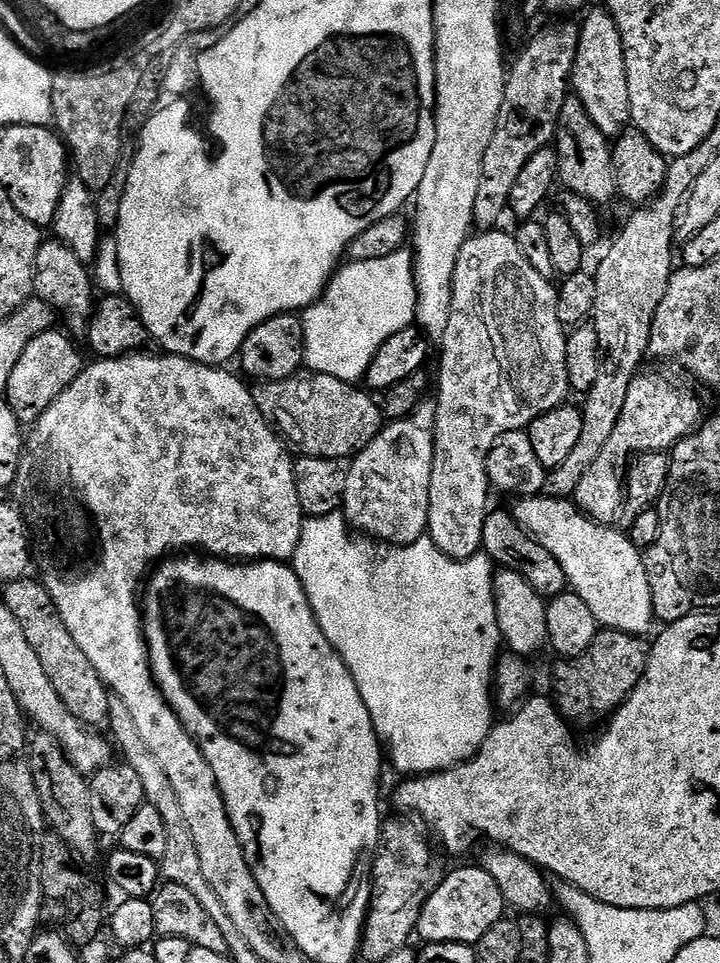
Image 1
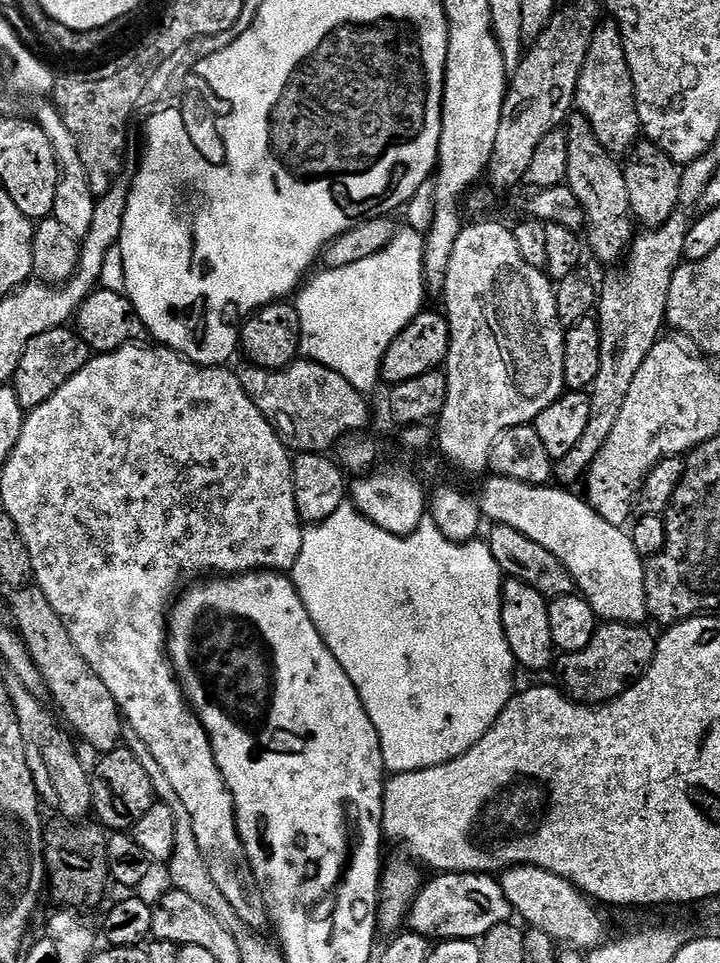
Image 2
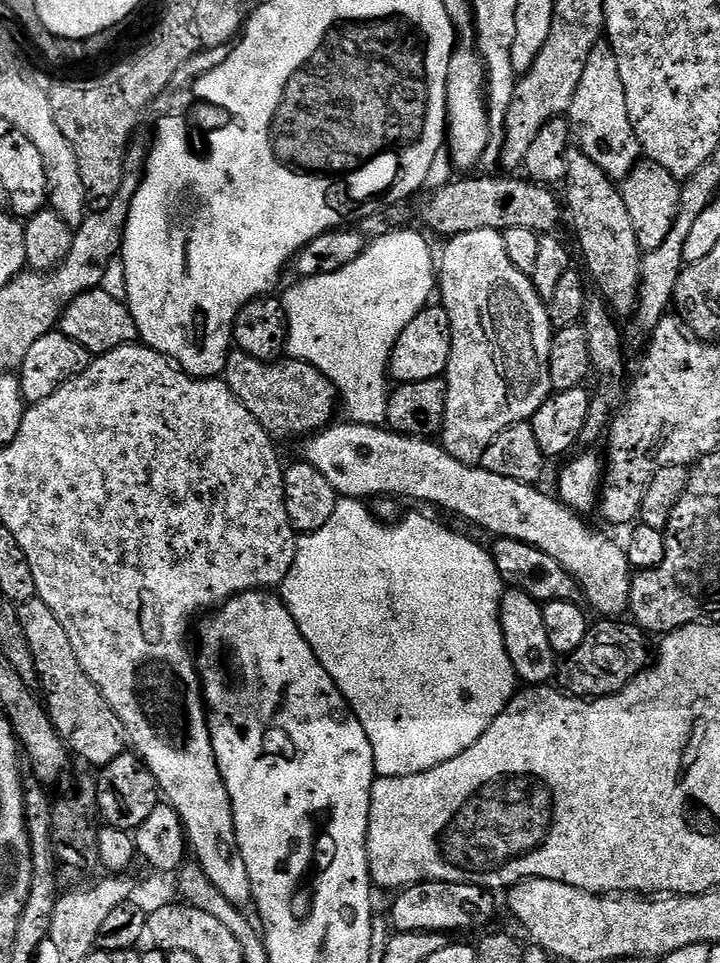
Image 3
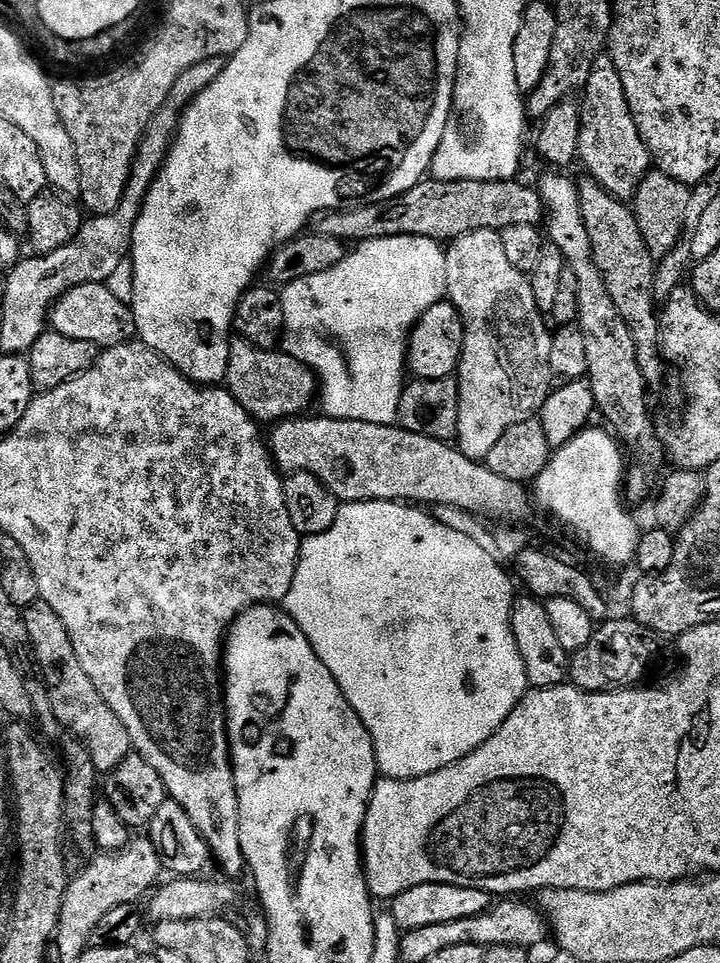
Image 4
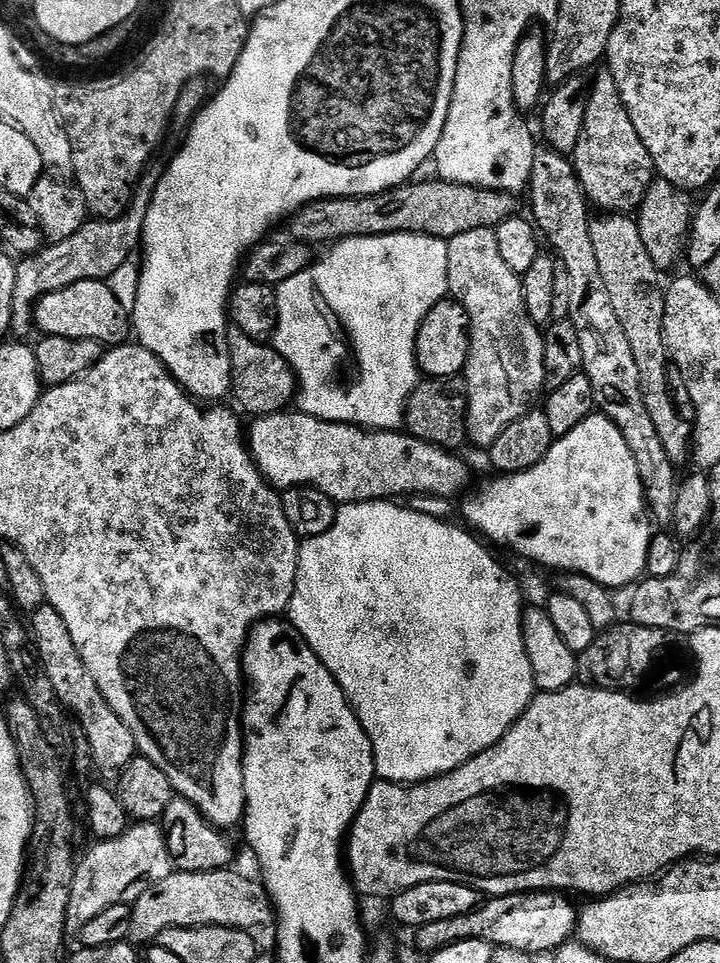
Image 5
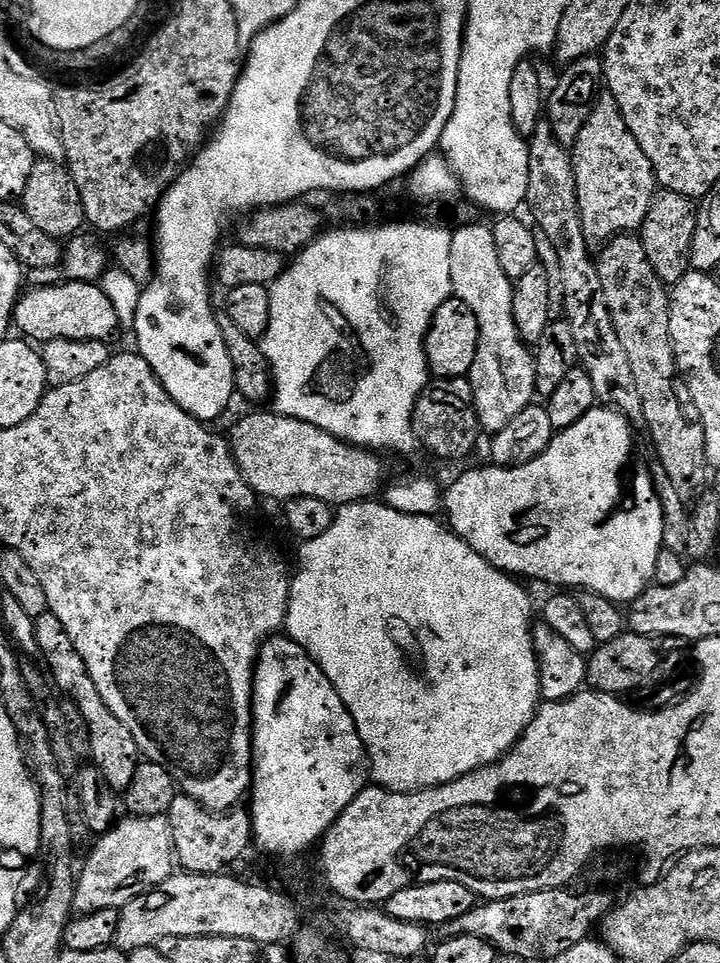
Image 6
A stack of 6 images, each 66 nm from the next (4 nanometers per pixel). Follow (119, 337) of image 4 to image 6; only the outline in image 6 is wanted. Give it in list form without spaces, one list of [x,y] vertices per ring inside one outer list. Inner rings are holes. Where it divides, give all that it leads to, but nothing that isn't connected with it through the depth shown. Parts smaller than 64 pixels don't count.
[[[69,279],[68,284],[53,282],[43,286],[32,286],[21,295],[16,302],[16,311],[14,313],[14,328],[21,337],[27,338],[32,342],[39,342],[41,345],[58,338],[67,340],[103,340],[111,341],[111,336],[120,328],[120,312],[116,309],[116,304],[103,292],[96,282],[86,280]]]

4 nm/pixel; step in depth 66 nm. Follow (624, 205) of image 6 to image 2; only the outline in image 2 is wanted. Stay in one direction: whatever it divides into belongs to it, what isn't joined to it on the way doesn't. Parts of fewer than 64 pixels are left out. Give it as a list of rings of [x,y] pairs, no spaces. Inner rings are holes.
[[[614,22],[601,23],[594,34],[594,42],[590,42],[590,54],[586,54],[586,62],[578,78],[575,107],[579,115],[590,122],[601,146],[614,157],[620,158],[631,152],[641,139],[632,71],[626,62],[620,27]]]

